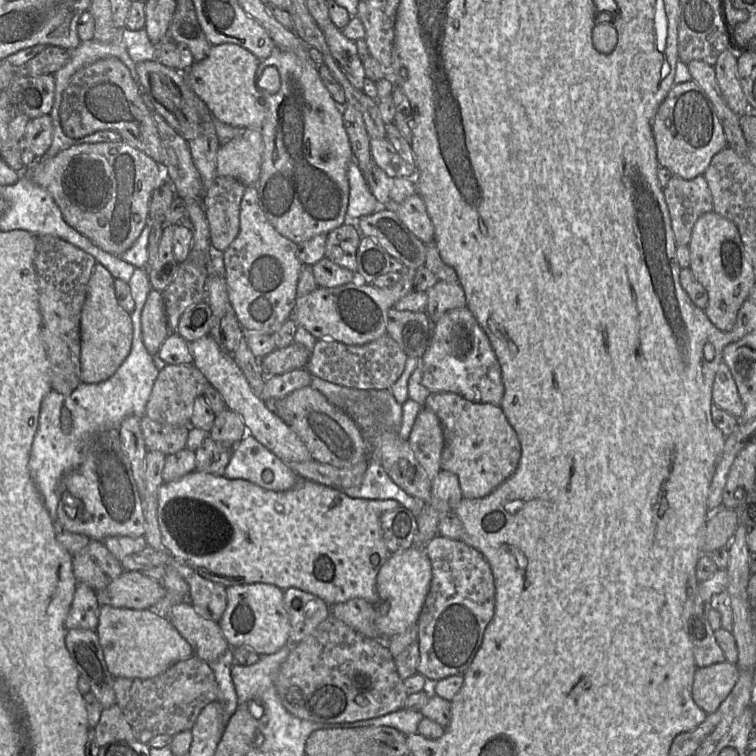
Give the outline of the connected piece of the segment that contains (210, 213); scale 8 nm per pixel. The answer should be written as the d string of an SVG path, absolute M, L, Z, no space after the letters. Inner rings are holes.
M229 176L217 177L211 187L203 192L202 206L209 226L210 244L215 253L223 253L237 237L240 230L240 203L246 186Z

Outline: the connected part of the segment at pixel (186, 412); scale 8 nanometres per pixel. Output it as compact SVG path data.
M193 364L166 365L154 382L150 397L145 408L145 415L164 425L190 426L193 414L194 401L203 396L205 389L211 386L204 374Z

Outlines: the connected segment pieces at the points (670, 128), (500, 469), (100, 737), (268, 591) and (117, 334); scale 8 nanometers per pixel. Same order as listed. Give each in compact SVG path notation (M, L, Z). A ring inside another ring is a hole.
M693 80L672 86L657 110L651 128L659 166L685 180L703 175L714 155L727 147L711 101Z
M439 392L430 393L423 407L432 410L440 420L444 435L441 469L458 477L464 498L487 496L515 472L521 444L500 405L472 402L456 393Z
M117 705L104 708L94 729L95 742L99 748L116 740L134 740L132 727Z
M267 583L237 584L228 586L226 594L227 605L219 626L230 647L247 647L263 656L290 642L291 625L281 588Z
M96 263L87 285L87 295L80 319L81 381L100 383L112 377L131 351L133 324L130 314L119 306L114 289L114 277Z

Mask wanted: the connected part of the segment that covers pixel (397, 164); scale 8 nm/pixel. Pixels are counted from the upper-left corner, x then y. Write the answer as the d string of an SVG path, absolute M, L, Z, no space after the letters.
M370 139L374 163L391 178L415 178L416 166L406 163L386 139Z

